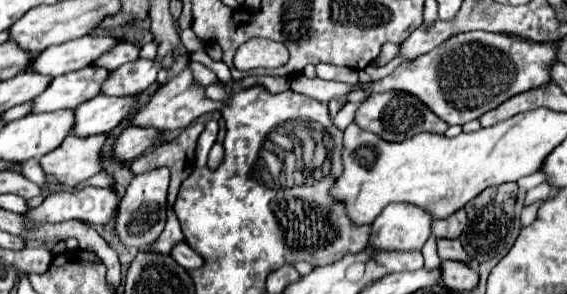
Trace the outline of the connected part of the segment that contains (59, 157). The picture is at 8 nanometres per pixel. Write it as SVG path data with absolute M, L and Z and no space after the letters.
M69 135L53 153L41 157L39 165L47 175L57 177L59 183L77 185L79 181L85 181L101 171L99 151L103 147L103 141L105 135Z

